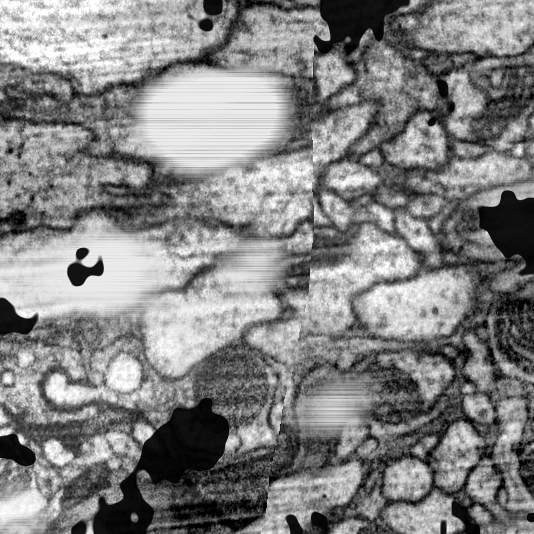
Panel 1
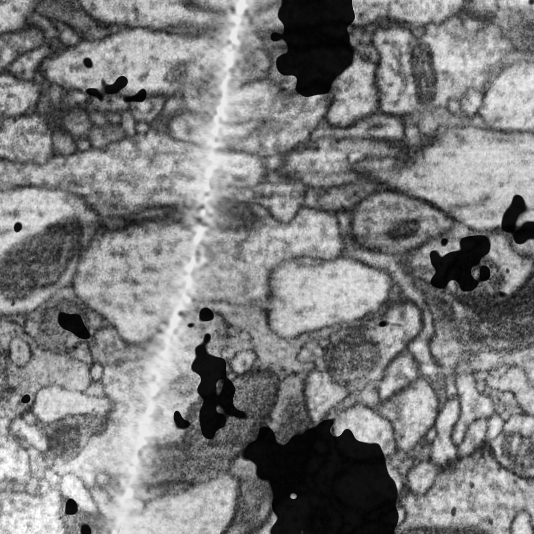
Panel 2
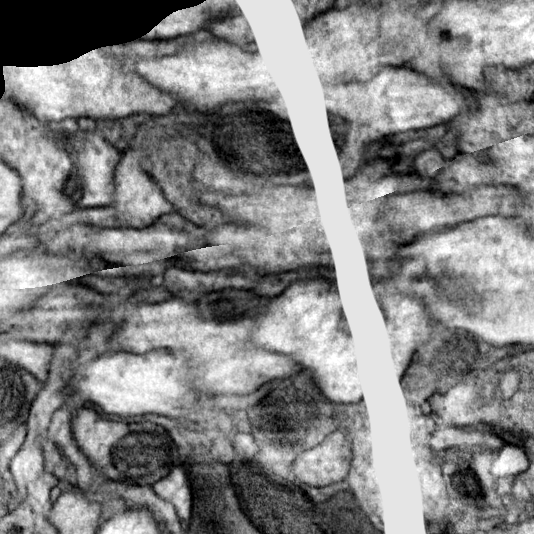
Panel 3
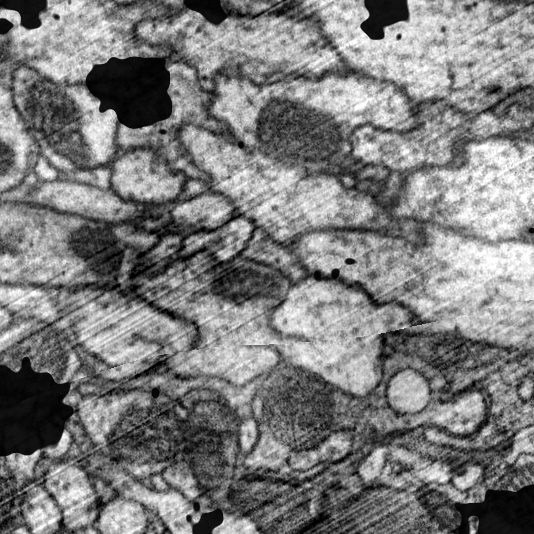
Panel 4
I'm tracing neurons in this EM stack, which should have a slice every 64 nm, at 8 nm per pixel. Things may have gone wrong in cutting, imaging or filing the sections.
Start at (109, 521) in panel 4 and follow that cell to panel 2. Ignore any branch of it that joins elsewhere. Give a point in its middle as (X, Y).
(361, 435)

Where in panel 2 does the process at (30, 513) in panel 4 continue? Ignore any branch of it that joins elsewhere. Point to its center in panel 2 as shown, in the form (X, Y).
(421, 479)

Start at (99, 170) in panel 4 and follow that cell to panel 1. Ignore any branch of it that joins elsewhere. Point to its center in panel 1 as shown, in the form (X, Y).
(464, 150)

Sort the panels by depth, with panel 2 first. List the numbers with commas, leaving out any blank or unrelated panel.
2, 3, 1, 4

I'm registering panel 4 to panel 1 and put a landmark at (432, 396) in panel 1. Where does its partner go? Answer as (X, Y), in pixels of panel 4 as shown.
(99, 434)

